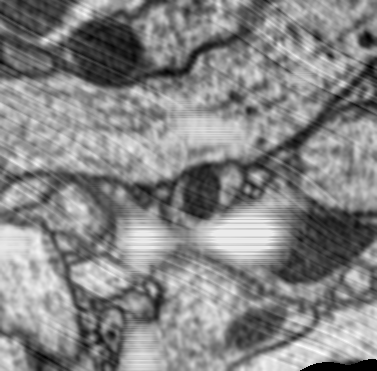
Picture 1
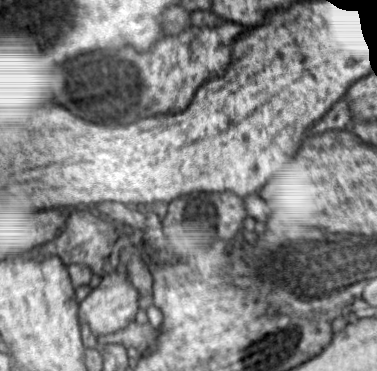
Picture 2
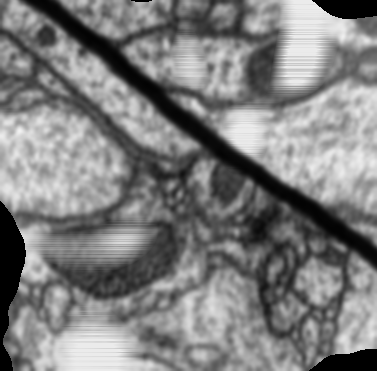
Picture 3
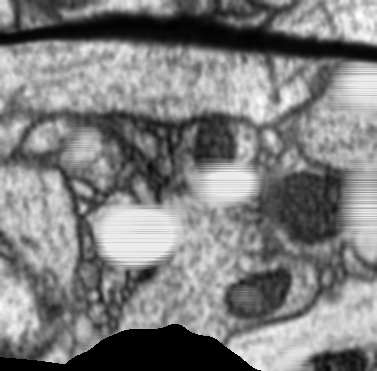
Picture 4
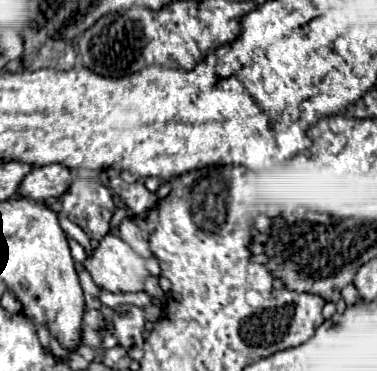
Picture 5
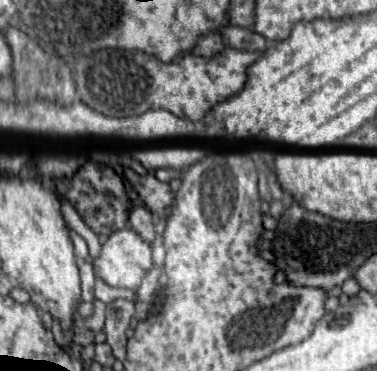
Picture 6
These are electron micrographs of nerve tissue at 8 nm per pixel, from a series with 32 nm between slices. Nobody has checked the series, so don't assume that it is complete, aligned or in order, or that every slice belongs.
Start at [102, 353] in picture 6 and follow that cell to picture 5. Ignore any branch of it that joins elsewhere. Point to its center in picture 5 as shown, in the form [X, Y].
[117, 358]

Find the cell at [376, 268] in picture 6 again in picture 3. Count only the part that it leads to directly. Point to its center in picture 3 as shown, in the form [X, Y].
[56, 301]

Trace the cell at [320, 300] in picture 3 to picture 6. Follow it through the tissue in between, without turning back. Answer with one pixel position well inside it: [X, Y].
[125, 259]

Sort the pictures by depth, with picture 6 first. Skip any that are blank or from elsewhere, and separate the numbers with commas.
6, 5, 4, 2, 1, 3

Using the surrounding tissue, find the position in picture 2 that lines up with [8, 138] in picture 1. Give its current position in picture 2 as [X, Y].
[0, 178]

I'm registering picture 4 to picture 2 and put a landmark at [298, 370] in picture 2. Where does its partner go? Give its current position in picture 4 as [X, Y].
[280, 323]

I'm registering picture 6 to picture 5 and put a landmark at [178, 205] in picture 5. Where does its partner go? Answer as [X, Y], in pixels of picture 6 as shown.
[189, 196]

